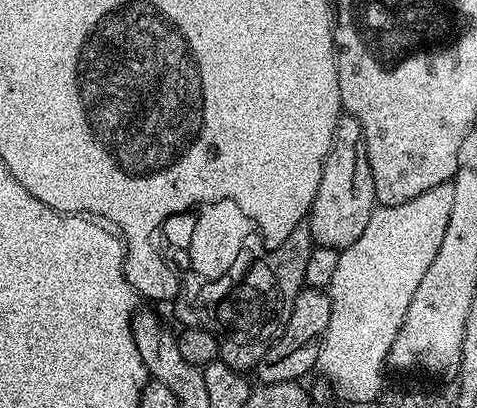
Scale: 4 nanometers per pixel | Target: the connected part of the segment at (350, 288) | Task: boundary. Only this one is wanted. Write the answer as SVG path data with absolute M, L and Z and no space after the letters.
M452 181L427 188L415 200L394 206L378 205L367 228L355 244L339 253L339 264L327 291L331 300L331 320L321 340L316 369L337 390L377 390L381 369L389 362L397 327L405 319L406 303L397 302L397 270L401 273L402 295L415 292L423 272L447 232L451 204L455 201Z

